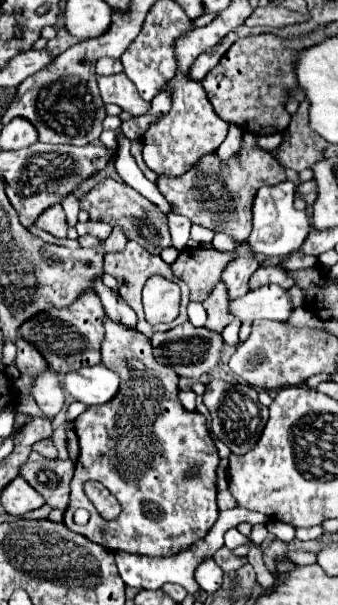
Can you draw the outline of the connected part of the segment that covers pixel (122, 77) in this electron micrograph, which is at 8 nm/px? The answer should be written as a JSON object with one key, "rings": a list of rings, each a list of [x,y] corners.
{"rings":[[[126,74],[98,76],[98,88],[104,104],[118,104],[124,112],[132,116],[142,116],[150,112],[150,104],[138,94],[136,86],[126,78]]]}

